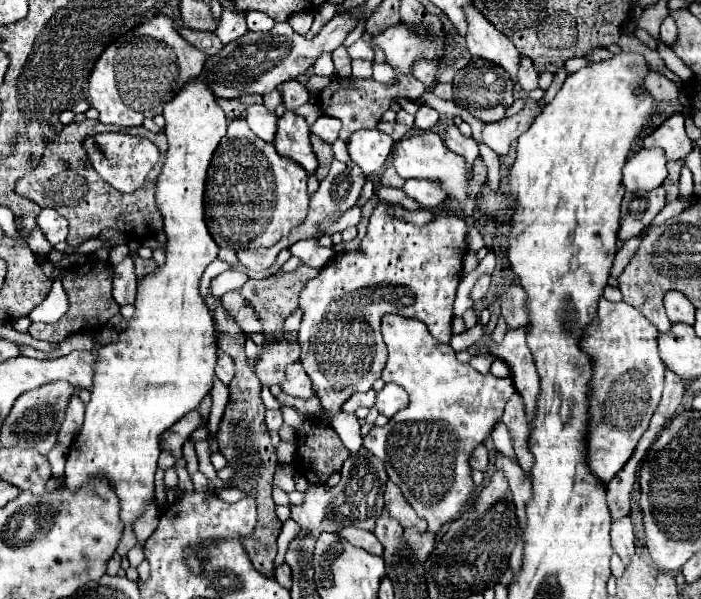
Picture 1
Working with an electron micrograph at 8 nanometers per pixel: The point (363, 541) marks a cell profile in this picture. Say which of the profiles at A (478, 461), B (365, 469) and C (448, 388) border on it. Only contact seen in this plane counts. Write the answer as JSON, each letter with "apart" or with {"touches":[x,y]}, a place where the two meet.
{"A":"apart","B":{"touches":[353,525]},"C":"apart"}

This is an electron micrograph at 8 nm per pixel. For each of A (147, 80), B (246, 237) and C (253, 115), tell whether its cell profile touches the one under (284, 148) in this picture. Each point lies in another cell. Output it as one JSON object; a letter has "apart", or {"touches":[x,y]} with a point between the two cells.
{"A":"apart","B":{"touches":[290,159]},"C":{"touches":[275,129]}}

